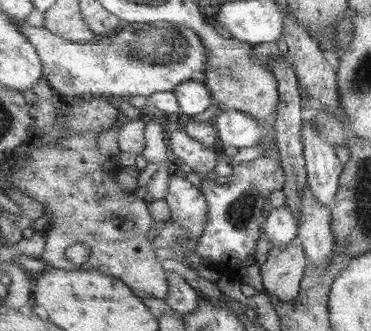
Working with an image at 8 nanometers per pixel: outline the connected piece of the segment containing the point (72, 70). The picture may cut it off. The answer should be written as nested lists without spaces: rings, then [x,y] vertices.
[[[167,21],[153,24],[127,24],[110,36],[98,36],[87,43],[62,38],[45,26],[29,26],[18,22],[21,31],[37,48],[43,62],[44,75],[50,88],[64,99],[81,99],[84,94],[119,99],[170,92],[190,79],[205,76],[208,53],[202,36],[191,28]]]

